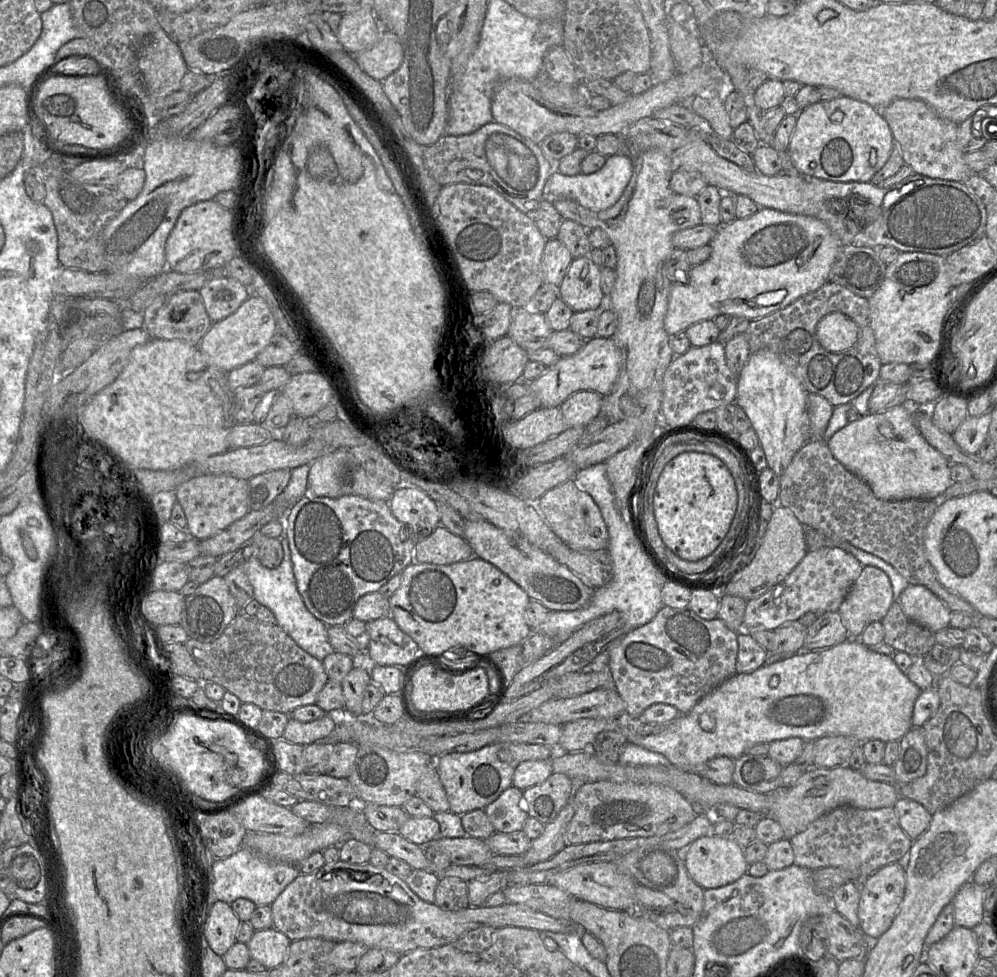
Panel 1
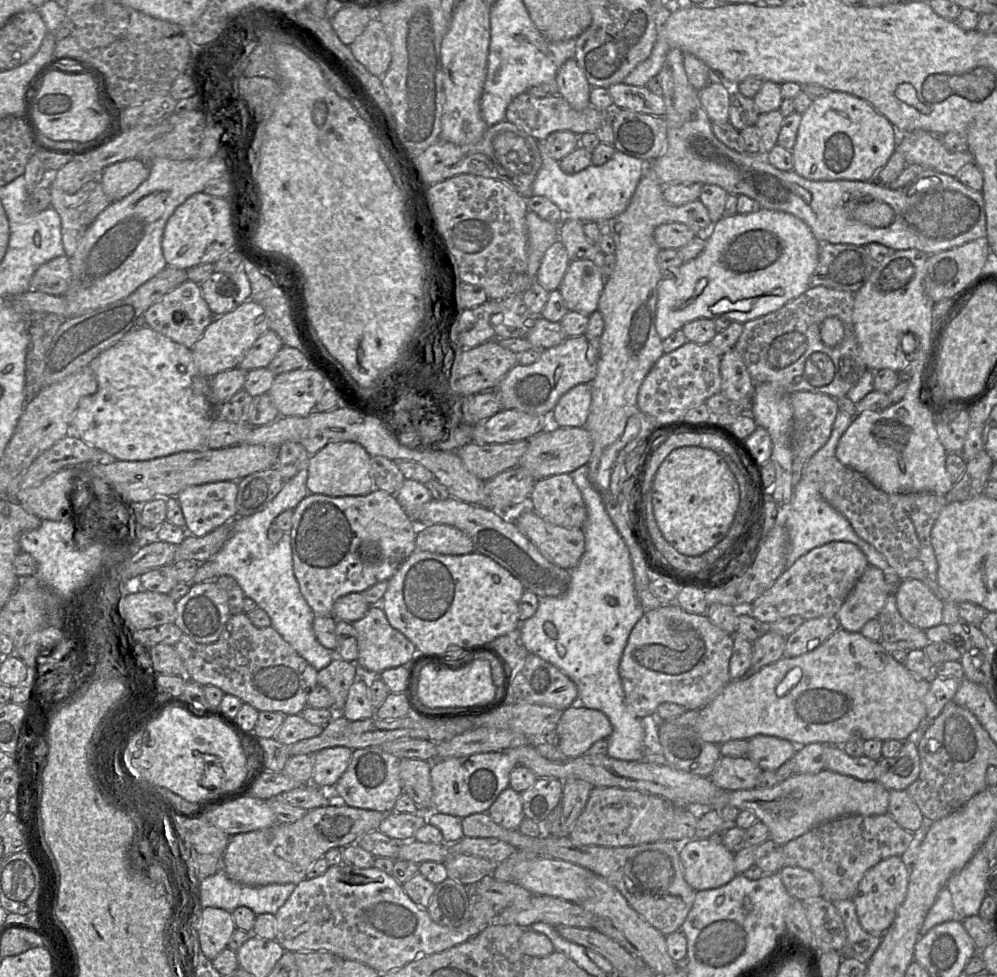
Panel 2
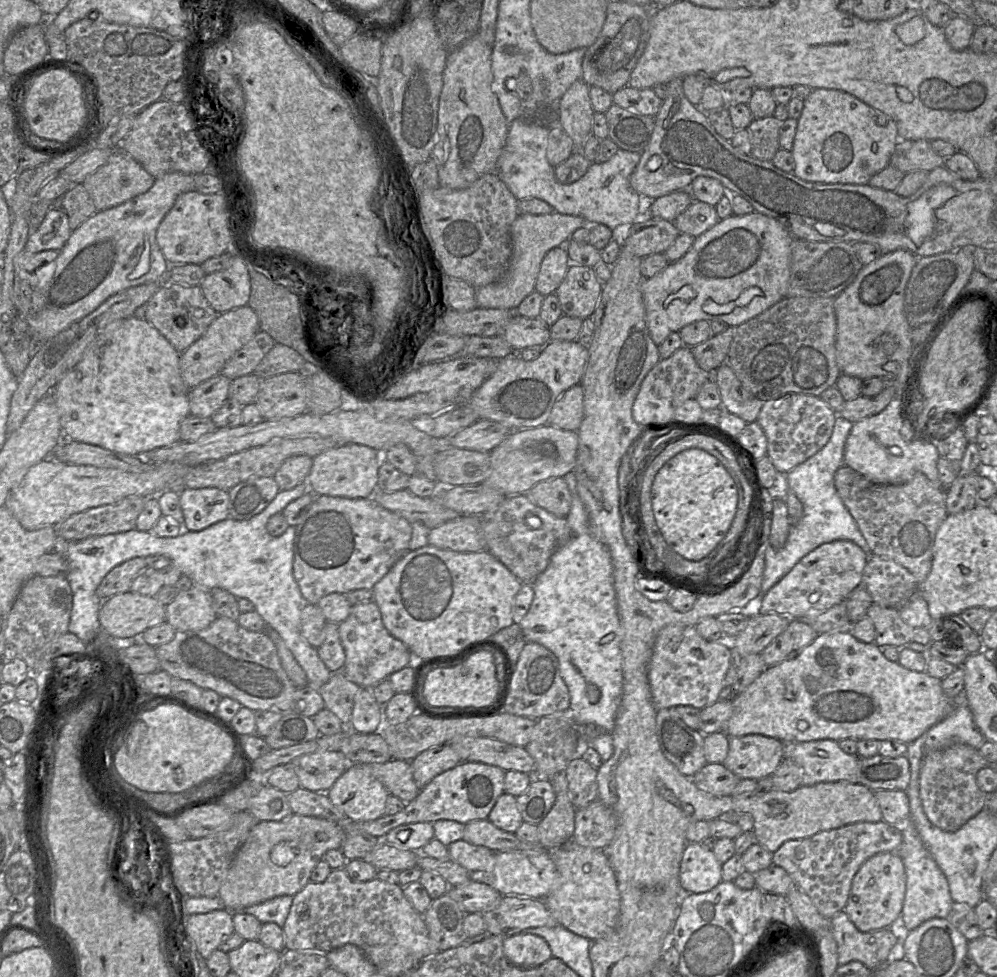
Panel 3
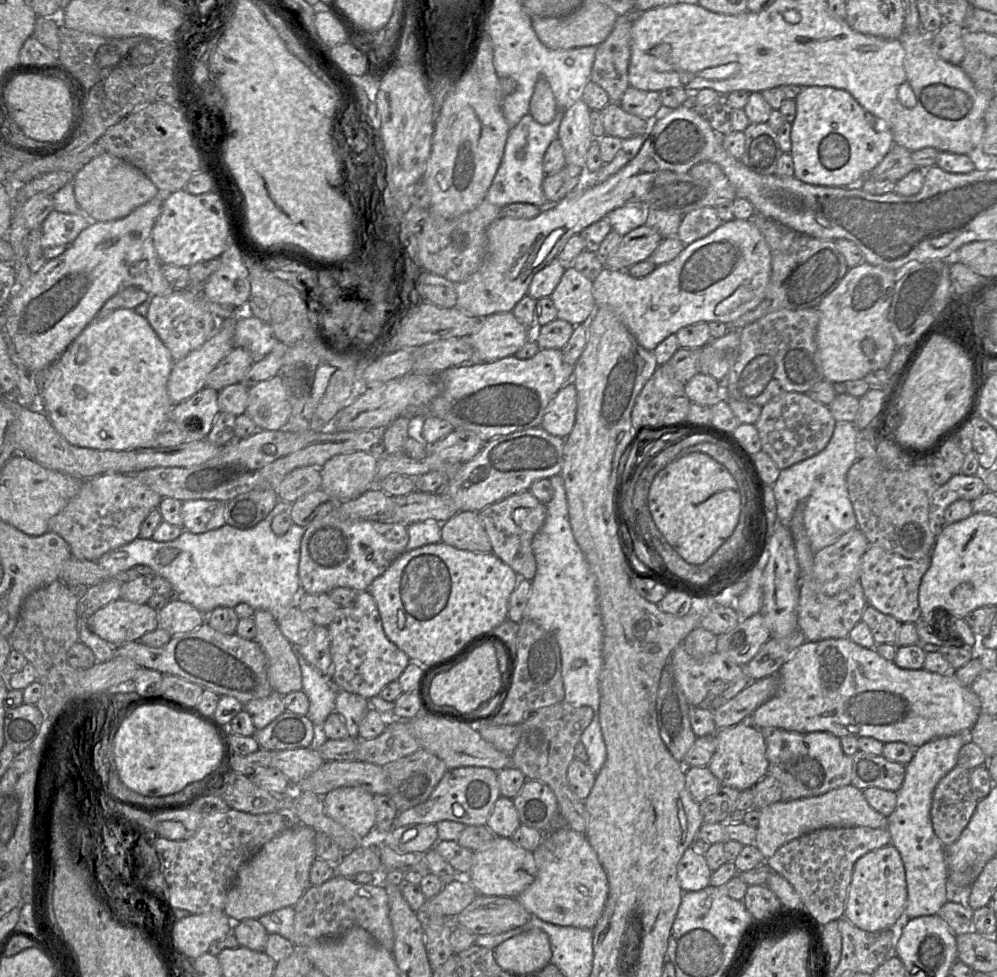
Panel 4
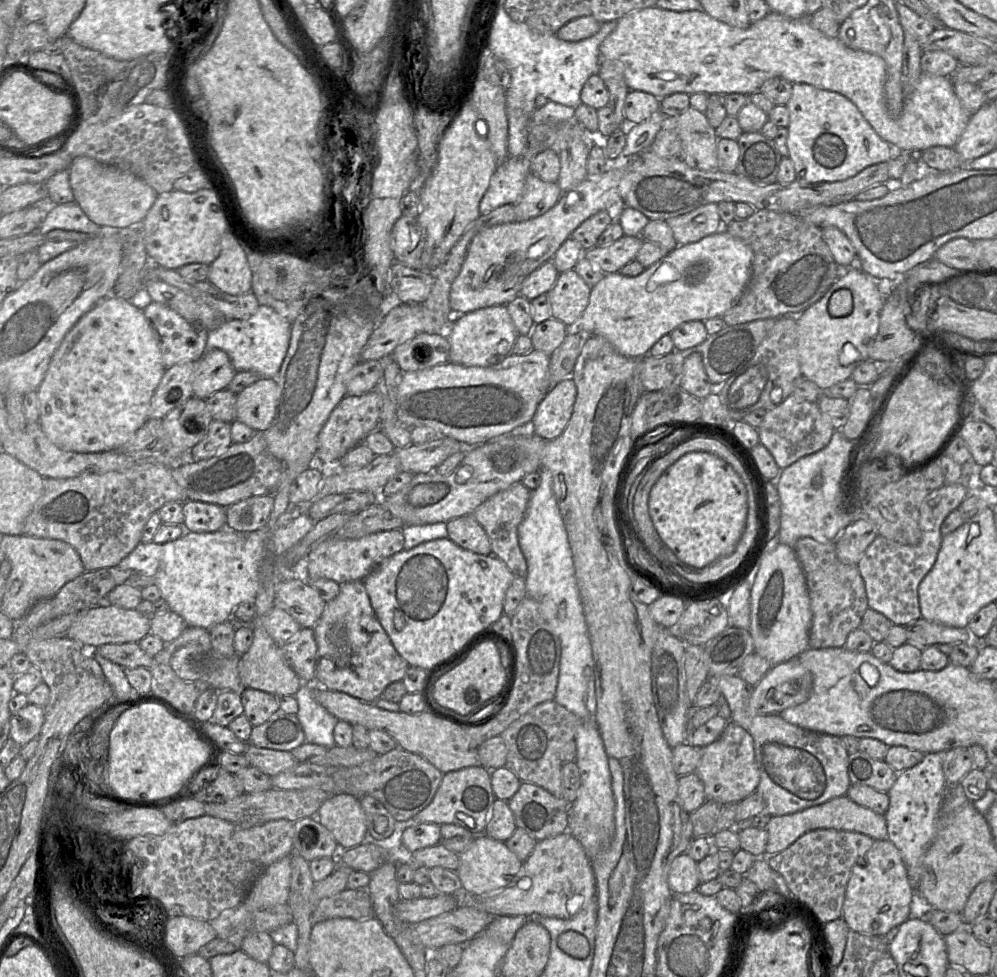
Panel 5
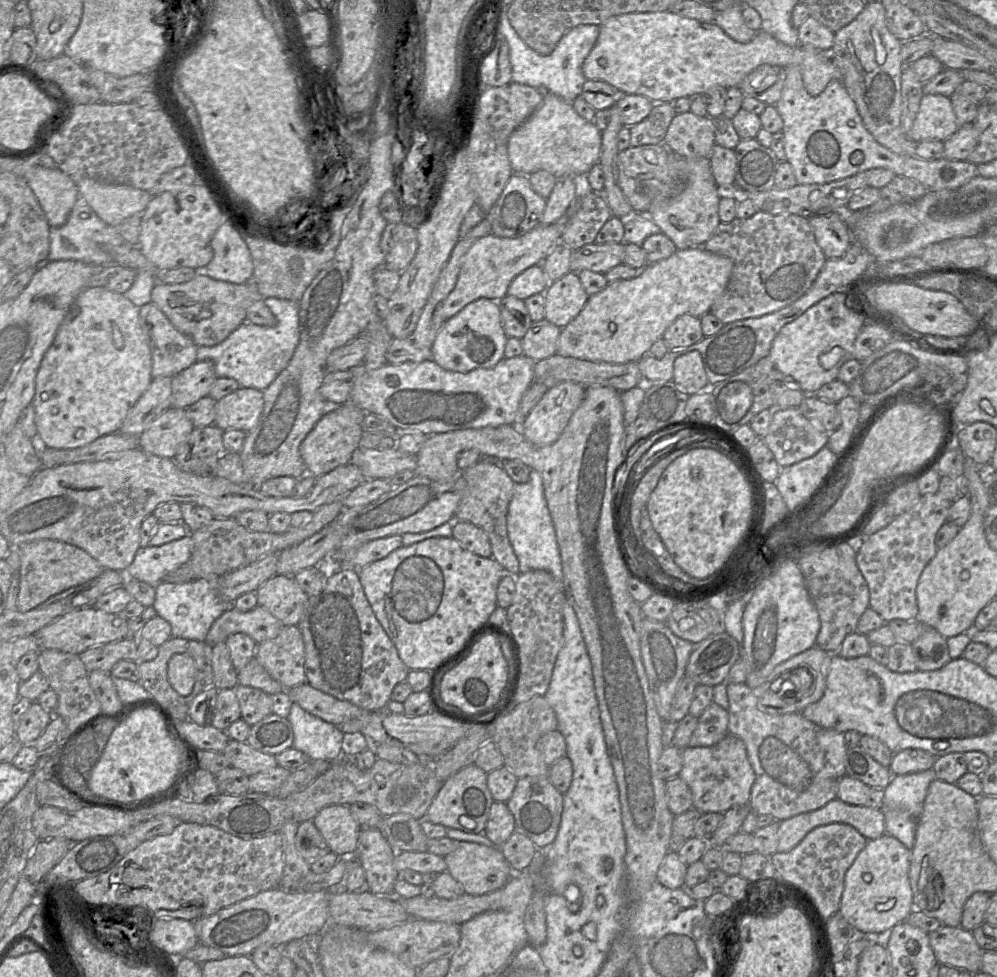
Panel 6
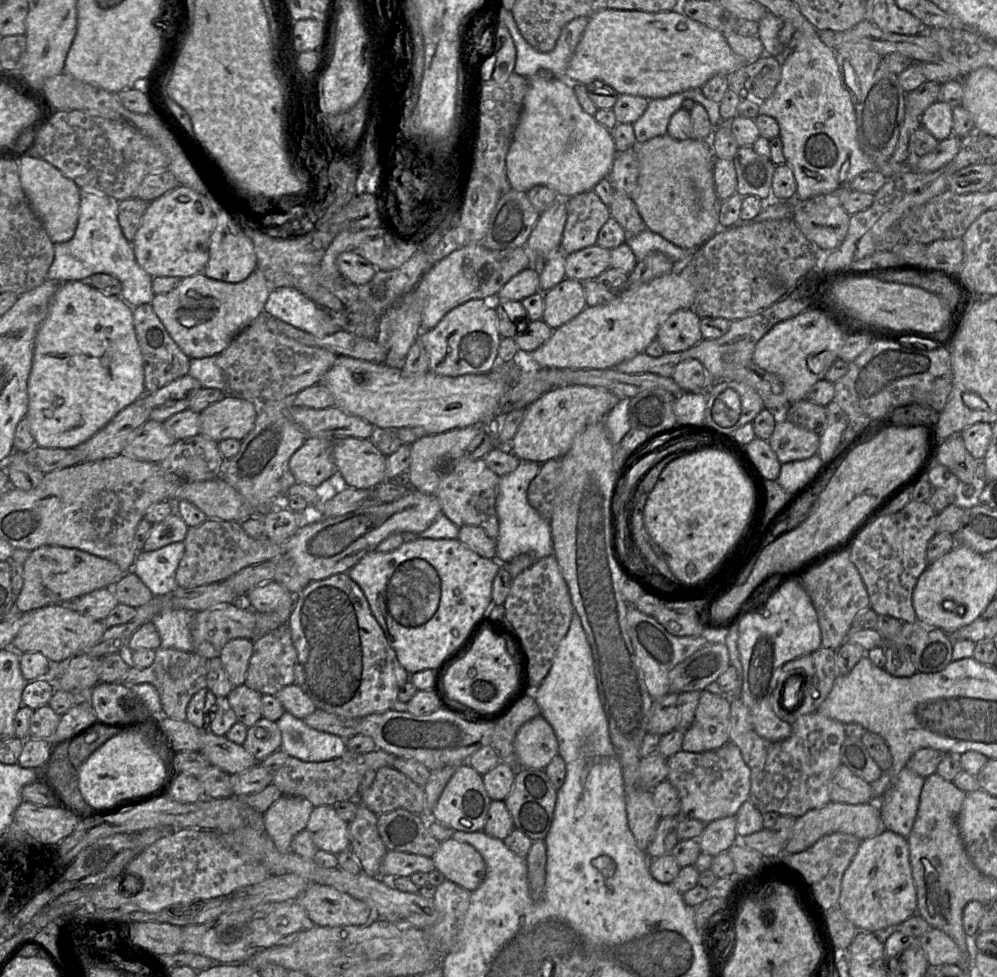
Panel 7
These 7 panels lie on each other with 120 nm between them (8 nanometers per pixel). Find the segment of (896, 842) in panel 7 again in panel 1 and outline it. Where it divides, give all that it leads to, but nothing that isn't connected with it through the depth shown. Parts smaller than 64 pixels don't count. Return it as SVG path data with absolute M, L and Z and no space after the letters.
M893 862L879 868L858 883L860 899L857 914L860 929L868 938L879 938L890 928L903 900L906 887L906 871L899 862Z

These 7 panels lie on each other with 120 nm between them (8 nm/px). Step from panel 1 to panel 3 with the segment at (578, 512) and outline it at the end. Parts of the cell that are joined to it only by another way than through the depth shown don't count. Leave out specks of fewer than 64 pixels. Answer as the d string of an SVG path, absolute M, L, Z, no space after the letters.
M563 477L541 481L528 493L537 506L557 517L566 517L570 511L572 495Z

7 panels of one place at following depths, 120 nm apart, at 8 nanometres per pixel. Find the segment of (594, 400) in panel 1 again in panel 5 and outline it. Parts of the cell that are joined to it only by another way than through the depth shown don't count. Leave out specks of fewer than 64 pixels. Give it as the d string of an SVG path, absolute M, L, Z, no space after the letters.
M571 376L551 386L537 407L529 431L544 440L560 436L572 415L576 394Z

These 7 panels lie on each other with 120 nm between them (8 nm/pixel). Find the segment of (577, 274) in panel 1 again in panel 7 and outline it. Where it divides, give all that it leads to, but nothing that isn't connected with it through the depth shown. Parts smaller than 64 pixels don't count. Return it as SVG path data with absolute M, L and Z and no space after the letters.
M564 278L543 293L542 321L554 331L577 316L586 306L583 282Z

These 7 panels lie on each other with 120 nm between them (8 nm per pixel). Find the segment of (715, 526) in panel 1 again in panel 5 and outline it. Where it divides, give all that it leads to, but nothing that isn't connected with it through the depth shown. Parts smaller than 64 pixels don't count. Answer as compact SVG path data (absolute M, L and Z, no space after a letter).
M705 451L689 452L672 464L652 487L649 514L673 553L682 562L703 568L735 550L748 515L746 486L723 459Z

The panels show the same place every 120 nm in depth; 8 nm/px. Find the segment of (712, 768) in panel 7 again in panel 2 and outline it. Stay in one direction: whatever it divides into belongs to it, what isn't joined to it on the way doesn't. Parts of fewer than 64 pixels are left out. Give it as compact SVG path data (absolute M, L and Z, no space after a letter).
M756 735L748 740L747 757L763 771L776 771L796 753L798 746L774 736Z

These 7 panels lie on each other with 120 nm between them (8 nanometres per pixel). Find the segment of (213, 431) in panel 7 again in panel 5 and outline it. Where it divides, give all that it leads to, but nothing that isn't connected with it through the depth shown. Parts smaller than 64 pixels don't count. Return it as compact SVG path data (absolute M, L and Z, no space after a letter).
M260 378L237 394L236 420L264 432L271 425L277 409L277 384L274 378Z

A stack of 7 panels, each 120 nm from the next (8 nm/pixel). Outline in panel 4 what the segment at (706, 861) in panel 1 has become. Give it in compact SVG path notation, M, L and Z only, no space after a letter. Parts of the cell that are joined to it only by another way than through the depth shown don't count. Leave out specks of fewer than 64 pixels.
M689 847L677 865L677 877L683 892L698 891L710 885L712 871L704 855L694 852Z

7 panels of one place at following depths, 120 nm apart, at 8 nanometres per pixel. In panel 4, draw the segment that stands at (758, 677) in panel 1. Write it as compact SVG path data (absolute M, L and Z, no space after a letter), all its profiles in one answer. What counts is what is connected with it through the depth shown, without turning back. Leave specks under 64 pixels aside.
M848 637L806 641L792 654L789 660L782 665L777 674L780 684L776 694L757 708L748 720L748 723L758 729L773 727L798 733L828 732L838 738L845 736L853 736L856 738L872 737L882 743L903 742L912 748L918 748L936 738L968 733L975 725L981 709L979 697L969 687L961 684L952 671L947 674L938 674L926 671L923 668L917 670L903 669L898 667L893 661L887 661L880 656L876 648L864 648L851 641Z

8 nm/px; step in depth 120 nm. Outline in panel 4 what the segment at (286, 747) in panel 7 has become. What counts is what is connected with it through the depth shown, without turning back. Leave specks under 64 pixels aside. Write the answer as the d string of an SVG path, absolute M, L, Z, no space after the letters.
M298 652L297 659L302 672L301 690L306 694L310 703L306 716L320 732L329 714L335 711L337 689L329 677L310 665Z

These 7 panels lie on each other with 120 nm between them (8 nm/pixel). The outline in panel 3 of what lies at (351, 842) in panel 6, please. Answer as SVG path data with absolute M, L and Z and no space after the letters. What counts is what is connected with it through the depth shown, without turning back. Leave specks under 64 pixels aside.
M350 764L326 792L330 801L353 821L371 821L385 815L389 796L367 764Z

